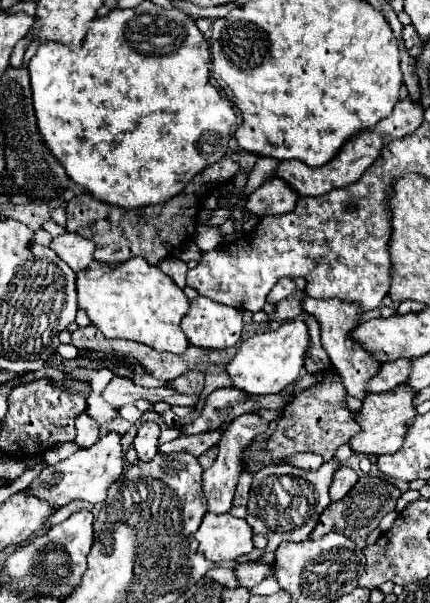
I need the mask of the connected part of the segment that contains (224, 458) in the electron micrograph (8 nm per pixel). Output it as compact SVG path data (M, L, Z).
M243 414L239 418L235 418L231 422L231 426L223 432L217 448L219 448L219 454L213 462L213 466L209 470L203 472L203 494L207 498L207 508L209 512L213 514L225 514L231 510L233 506L233 492L235 492L235 486L237 486L237 478L239 478L239 466L243 464L245 456L243 456L243 448L247 444L251 444L251 440L261 434L263 430L267 428L267 422L263 422L257 414Z

